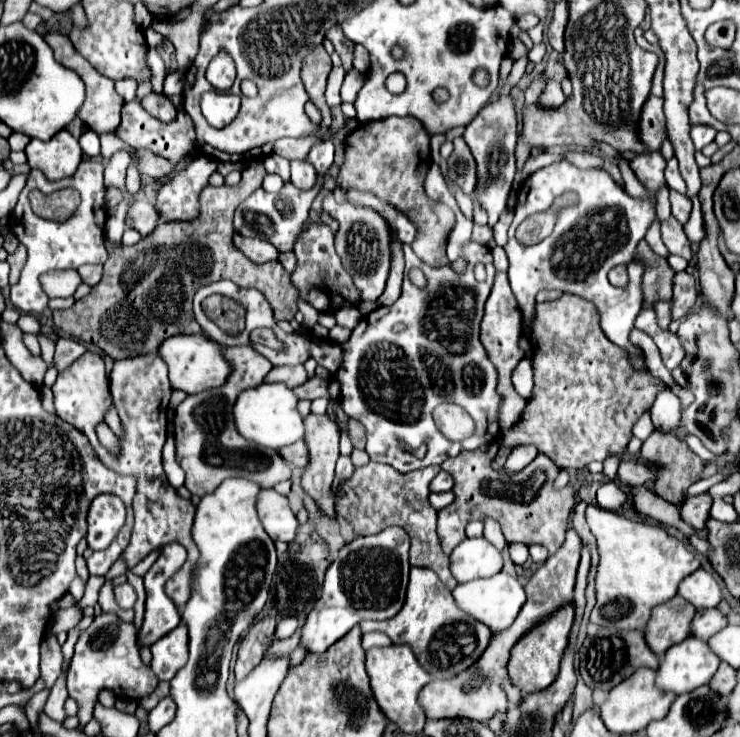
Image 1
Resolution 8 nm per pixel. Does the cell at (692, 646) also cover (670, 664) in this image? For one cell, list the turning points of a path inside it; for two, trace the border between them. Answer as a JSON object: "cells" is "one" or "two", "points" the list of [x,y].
{"cells":"one","points":[[690,658],[671,661]]}

